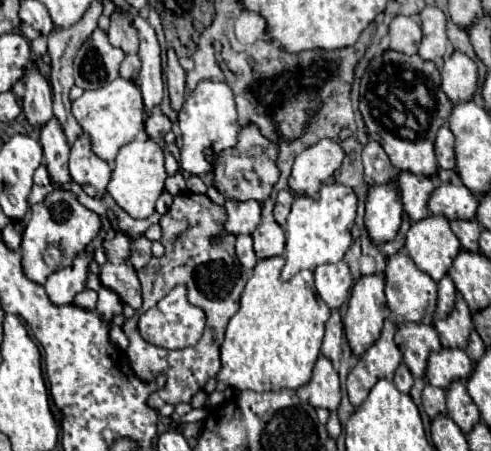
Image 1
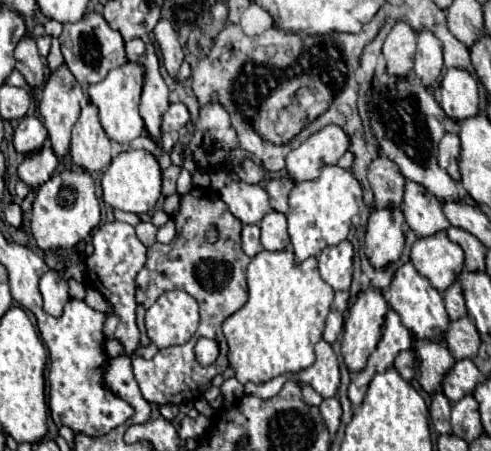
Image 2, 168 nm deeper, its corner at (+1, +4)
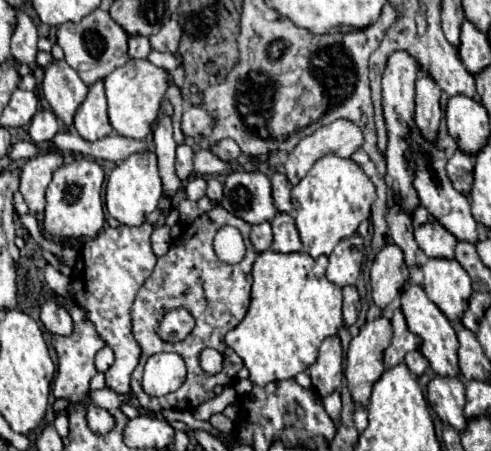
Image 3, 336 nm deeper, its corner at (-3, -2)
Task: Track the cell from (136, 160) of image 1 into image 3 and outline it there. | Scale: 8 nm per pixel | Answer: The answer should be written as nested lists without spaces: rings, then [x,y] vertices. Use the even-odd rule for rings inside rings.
[[[152,150],[132,154],[128,160],[120,162],[108,176],[106,184],[106,210],[112,218],[126,226],[144,224],[146,214],[158,208],[158,200],[162,196],[162,180],[156,168],[156,154]]]

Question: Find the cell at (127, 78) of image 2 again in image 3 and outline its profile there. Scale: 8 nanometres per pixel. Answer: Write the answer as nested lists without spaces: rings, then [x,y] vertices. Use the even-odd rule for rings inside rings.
[[[128,60],[124,66],[116,68],[112,74],[104,78],[108,98],[108,118],[112,128],[120,136],[144,140],[150,134],[150,126],[158,118],[162,98],[168,88],[168,78],[170,76],[164,70],[156,68],[148,60]]]

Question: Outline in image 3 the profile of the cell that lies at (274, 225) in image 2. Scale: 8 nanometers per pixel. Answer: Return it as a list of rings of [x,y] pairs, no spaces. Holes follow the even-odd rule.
[[[278,212],[270,224],[274,232],[274,240],[272,240],[274,252],[300,252],[302,250],[300,236],[294,226],[294,218],[290,214]]]

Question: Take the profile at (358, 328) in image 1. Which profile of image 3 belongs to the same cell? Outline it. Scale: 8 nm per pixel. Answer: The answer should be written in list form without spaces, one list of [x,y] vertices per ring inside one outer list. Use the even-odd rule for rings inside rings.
[[[378,316],[376,320],[368,320],[360,328],[358,336],[354,336],[352,342],[350,342],[350,348],[348,348],[348,354],[346,354],[346,370],[344,370],[344,374],[346,374],[348,388],[350,388],[350,394],[352,394],[354,402],[358,402],[362,406],[368,406],[372,386],[384,372],[382,354],[388,348],[390,338],[392,338],[392,324],[390,324],[390,320],[384,318],[384,316]]]

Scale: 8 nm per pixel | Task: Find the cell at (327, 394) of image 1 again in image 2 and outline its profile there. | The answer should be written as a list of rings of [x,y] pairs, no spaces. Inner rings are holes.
[[[320,340],[314,346],[316,362],[304,370],[298,372],[298,380],[304,384],[310,384],[322,398],[336,396],[336,390],[340,386],[340,369],[338,358],[332,350],[332,346],[324,340]]]

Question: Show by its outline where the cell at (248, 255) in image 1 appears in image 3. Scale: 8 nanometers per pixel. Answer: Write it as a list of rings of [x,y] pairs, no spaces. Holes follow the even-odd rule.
[[[264,222],[264,224],[252,226],[250,242],[252,242],[252,246],[254,246],[254,250],[256,250],[258,254],[270,250],[270,244],[272,244],[272,228],[270,228],[270,224]]]

